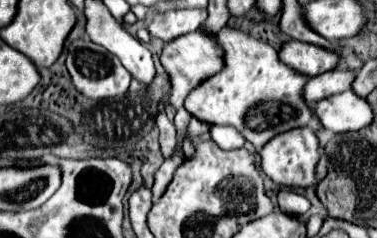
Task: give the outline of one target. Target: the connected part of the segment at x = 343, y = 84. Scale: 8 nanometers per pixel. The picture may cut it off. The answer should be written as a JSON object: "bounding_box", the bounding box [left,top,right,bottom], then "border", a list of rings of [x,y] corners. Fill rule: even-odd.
{"bounding_box":[303,69,355,103],"border":[[[331,69],[327,73],[321,73],[317,77],[307,79],[305,87],[303,87],[303,99],[305,103],[313,103],[313,101],[321,101],[325,95],[337,95],[341,91],[347,91],[351,87],[355,73],[353,71],[345,71],[345,69]]]}

